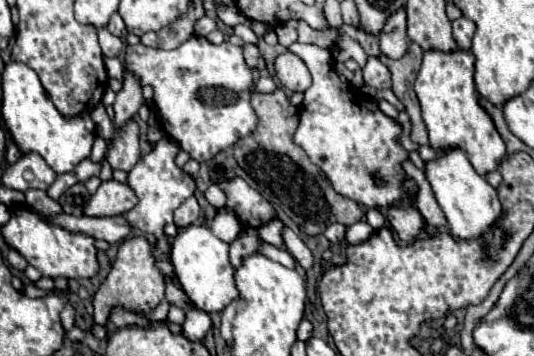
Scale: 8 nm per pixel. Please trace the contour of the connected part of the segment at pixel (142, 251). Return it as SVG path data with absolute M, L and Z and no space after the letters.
M144 236L124 240L118 248L118 256L110 268L110 274L106 276L106 280L102 282L94 296L94 320L96 324L104 326L108 322L110 308L116 304L130 312L150 312L164 300L164 290L166 282L152 256L152 244Z

